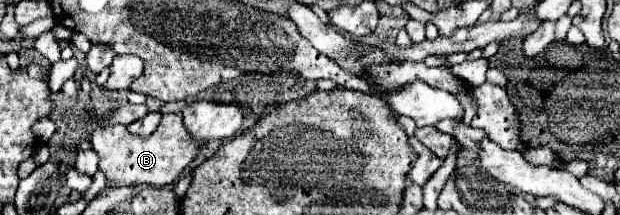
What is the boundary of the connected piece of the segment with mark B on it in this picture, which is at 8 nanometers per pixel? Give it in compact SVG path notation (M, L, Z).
M163 114L157 130L147 138L139 140L131 136L125 126L105 126L91 134L91 148L99 156L99 170L107 174L107 186L131 186L134 184L153 184L163 186L171 184L197 156L197 144L187 140L187 130L183 128L181 114Z

